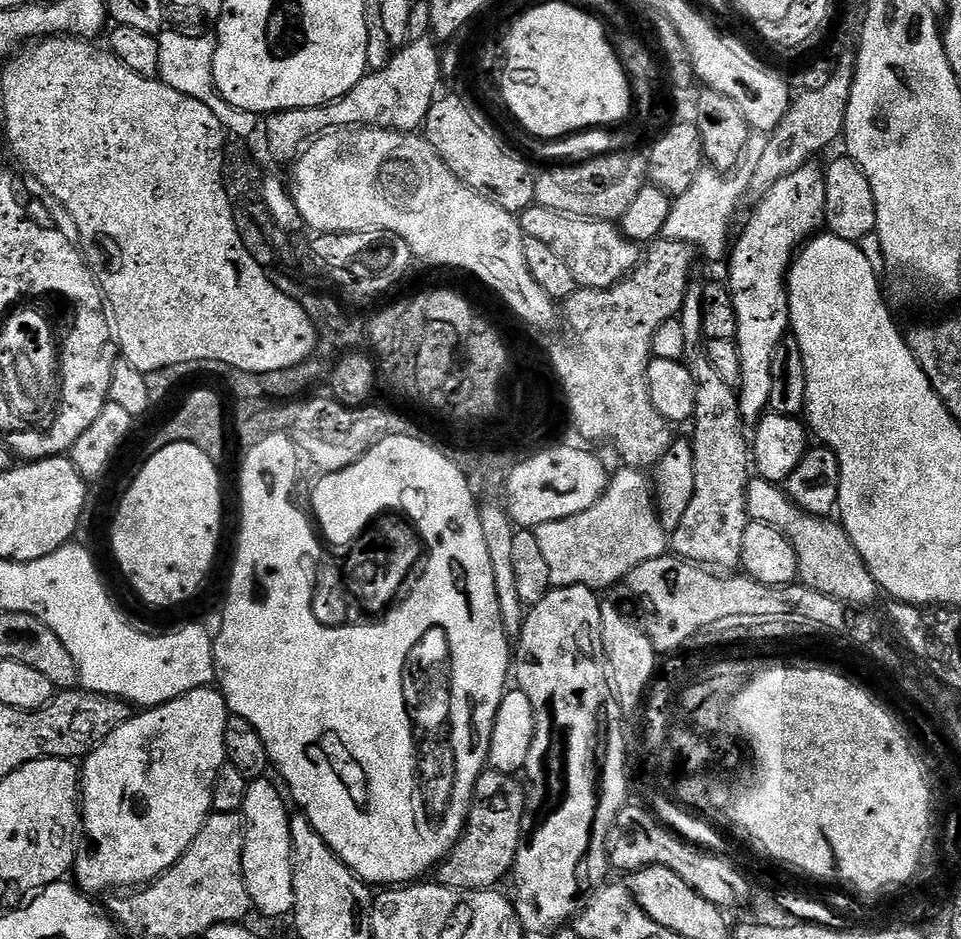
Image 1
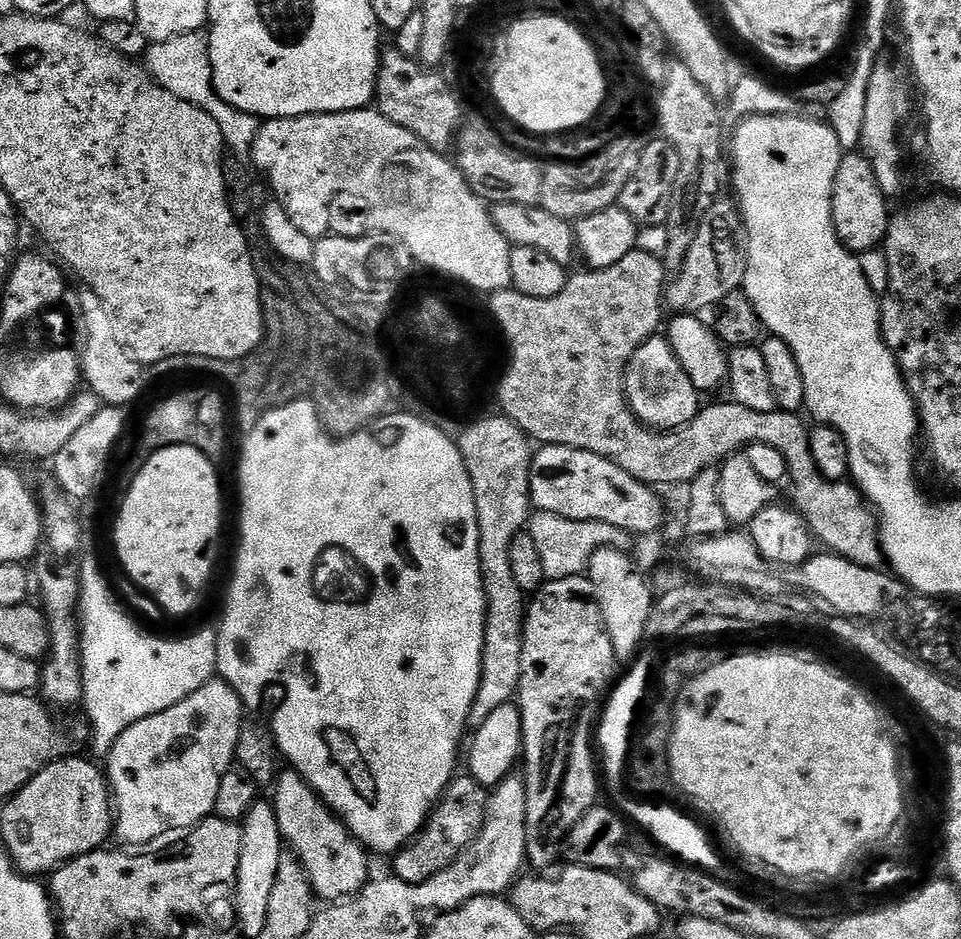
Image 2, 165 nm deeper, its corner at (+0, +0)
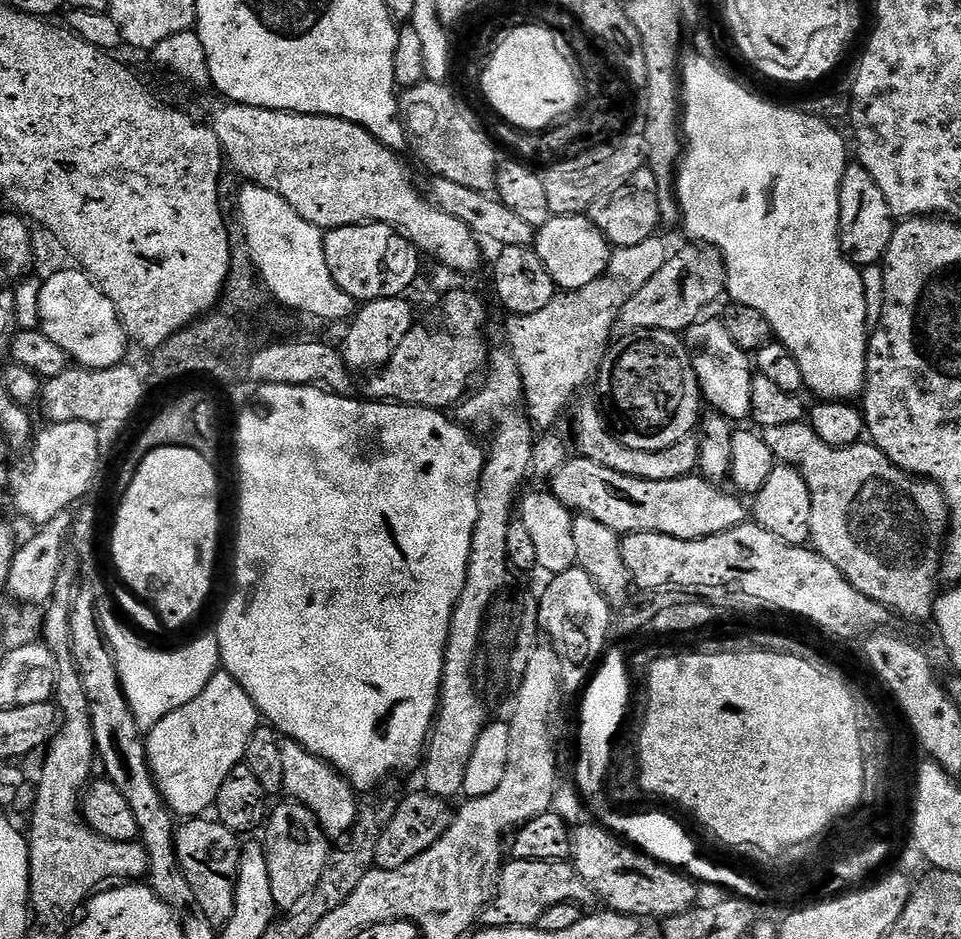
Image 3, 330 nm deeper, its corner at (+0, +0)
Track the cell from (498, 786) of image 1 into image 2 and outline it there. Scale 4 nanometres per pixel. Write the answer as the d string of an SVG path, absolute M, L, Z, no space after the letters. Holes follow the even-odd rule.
M457 775L448 785L428 822L409 844L395 853L392 864L395 879L407 884L421 884L442 870L446 870L464 853L469 844L476 841L488 817L489 793L483 784L472 779L471 775Z

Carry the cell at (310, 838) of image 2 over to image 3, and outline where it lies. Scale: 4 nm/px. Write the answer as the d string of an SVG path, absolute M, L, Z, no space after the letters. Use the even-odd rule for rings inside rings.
M287 738L281 739L282 746L282 778L284 779L284 792L295 803L306 806L314 814L320 826L329 838L347 837L356 824L358 811L358 793L350 781L342 773L327 764L322 758L310 754L298 742Z

